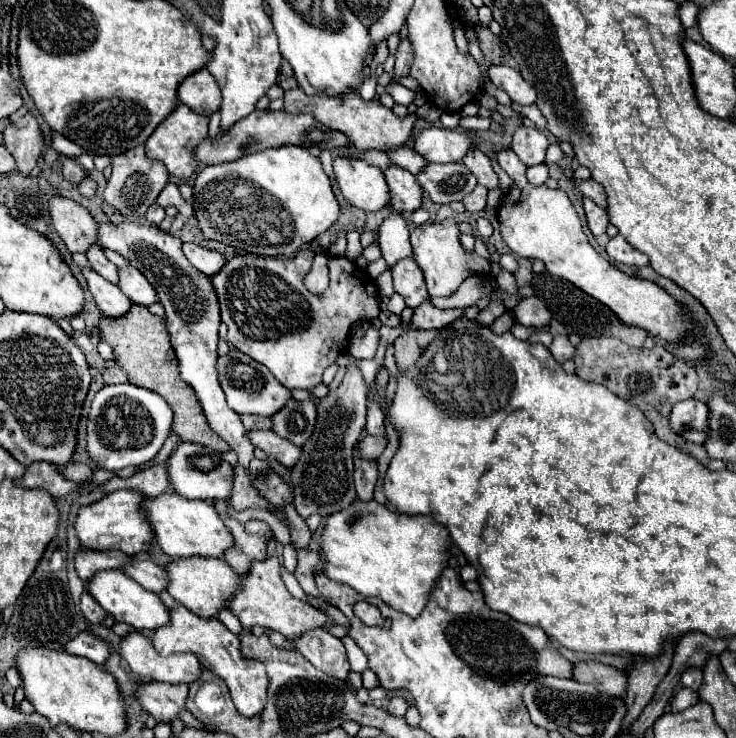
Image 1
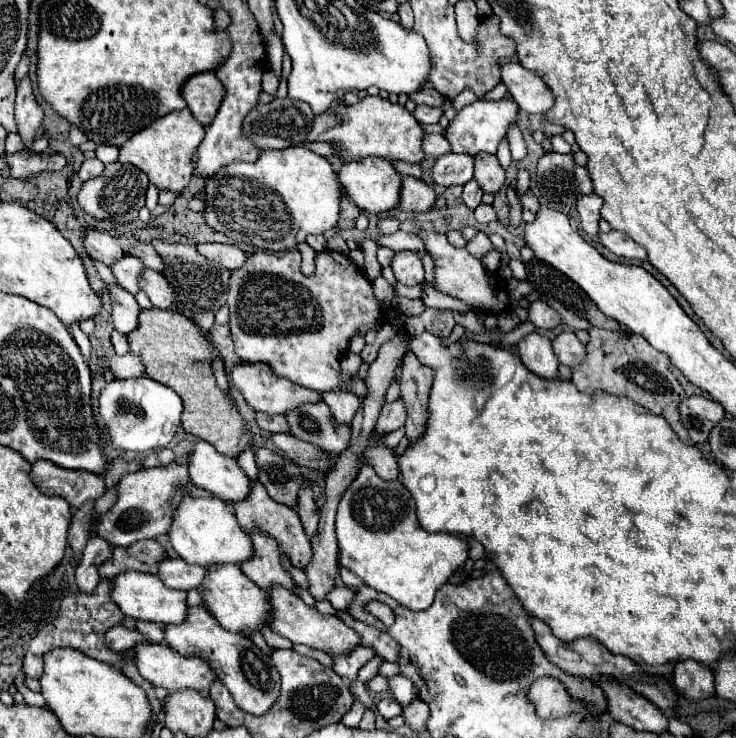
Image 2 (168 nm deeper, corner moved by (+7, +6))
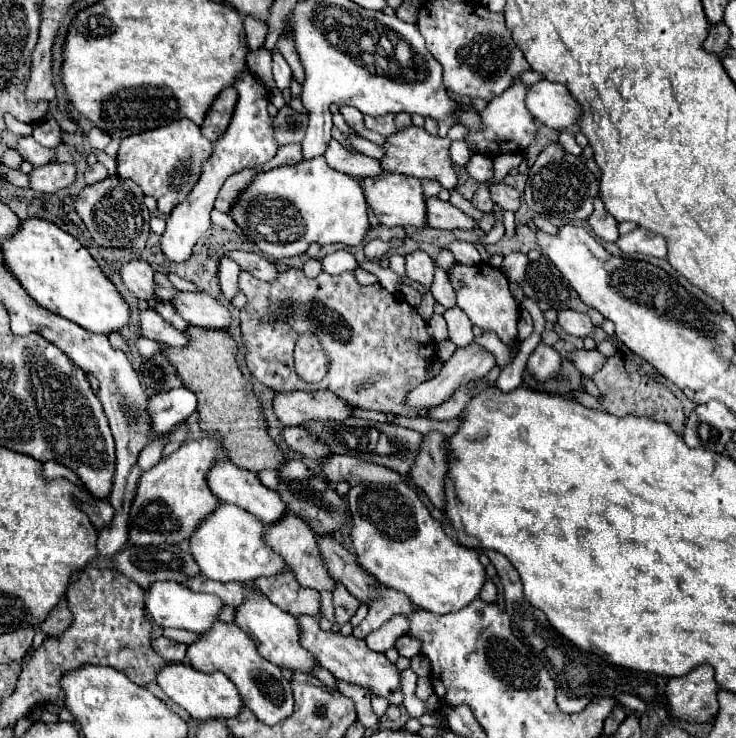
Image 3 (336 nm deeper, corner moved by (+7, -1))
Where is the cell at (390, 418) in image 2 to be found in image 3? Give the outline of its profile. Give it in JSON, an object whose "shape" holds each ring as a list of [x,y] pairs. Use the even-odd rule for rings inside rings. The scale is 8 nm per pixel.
{"shape":[[[472,342],[464,348],[458,348],[452,358],[444,362],[440,374],[414,388],[408,394],[406,402],[416,408],[436,408],[444,404],[460,384],[488,374],[494,366],[496,358]]]}

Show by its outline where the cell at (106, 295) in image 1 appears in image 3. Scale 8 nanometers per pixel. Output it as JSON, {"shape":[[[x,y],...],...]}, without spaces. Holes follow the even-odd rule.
{"shape":[[[142,310],[140,312],[140,332],[144,338],[152,338],[158,342],[164,342],[168,346],[186,346],[190,342],[186,332],[176,330],[172,324],[168,324],[160,314],[156,314],[154,310]]]}

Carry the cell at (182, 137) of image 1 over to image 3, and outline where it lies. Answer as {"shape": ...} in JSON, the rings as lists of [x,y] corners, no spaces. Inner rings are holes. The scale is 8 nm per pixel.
{"shape":[[[176,120],[168,126],[142,132],[140,136],[128,136],[120,142],[118,150],[118,176],[136,182],[144,194],[154,196],[158,210],[170,214],[172,208],[184,202],[184,196],[192,192],[196,180],[200,178],[200,168],[204,160],[212,154],[212,142],[206,140],[192,120]]]}

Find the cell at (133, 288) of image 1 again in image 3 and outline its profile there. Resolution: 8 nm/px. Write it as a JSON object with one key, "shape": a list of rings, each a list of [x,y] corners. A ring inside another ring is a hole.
{"shape":[[[178,292],[172,304],[178,310],[178,314],[192,326],[224,330],[232,322],[230,310],[224,304],[220,304],[216,298],[212,298],[210,294]]]}

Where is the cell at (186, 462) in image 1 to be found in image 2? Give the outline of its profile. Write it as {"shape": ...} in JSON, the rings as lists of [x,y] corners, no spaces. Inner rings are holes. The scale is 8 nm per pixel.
{"shape":[[[196,441],[186,459],[190,481],[218,495],[224,501],[240,501],[248,495],[250,479],[236,465],[236,459],[218,453],[210,443]]]}

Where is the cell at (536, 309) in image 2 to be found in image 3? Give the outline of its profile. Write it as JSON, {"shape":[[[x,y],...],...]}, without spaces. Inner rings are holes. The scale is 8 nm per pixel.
{"shape":[[[562,310],[558,314],[556,326],[572,336],[578,336],[578,338],[588,338],[596,332],[596,326],[592,324],[592,320],[586,314],[580,314],[574,310]]]}

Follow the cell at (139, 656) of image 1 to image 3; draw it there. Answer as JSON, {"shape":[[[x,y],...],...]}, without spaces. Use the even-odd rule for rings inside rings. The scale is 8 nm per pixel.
{"shape":[[[176,662],[176,664],[170,664],[170,666],[162,668],[158,672],[158,684],[176,704],[186,708],[190,712],[190,716],[196,718],[196,720],[236,718],[240,714],[242,706],[244,706],[242,696],[238,694],[234,684],[224,674],[220,674],[220,672],[204,674],[204,672],[192,668],[190,664],[184,664],[184,662]]]}

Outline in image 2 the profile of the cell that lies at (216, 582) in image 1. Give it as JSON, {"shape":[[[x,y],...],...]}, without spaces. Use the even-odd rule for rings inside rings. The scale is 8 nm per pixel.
{"shape":[[[210,565],[206,567],[206,573],[208,577],[204,577],[204,581],[196,587],[196,591],[200,593],[208,613],[212,613],[212,617],[216,617],[220,625],[224,625],[224,629],[240,633],[240,631],[258,631],[260,627],[266,625],[270,613],[268,597],[258,585],[254,585],[240,571],[238,565]]]}

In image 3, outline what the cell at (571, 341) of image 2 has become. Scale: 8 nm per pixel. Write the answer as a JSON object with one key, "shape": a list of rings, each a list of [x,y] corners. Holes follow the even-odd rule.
{"shape":[[[594,348],[594,350],[576,350],[570,360],[574,362],[574,366],[580,372],[584,372],[586,376],[592,376],[594,372],[598,372],[604,366],[606,356]]]}

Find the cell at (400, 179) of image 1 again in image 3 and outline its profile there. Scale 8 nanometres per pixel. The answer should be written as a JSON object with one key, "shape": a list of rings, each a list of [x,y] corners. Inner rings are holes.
{"shape":[[[428,198],[426,210],[428,210],[428,224],[432,228],[444,228],[444,230],[476,230],[478,228],[478,222],[474,218],[454,208],[450,202],[442,202],[440,198]]]}

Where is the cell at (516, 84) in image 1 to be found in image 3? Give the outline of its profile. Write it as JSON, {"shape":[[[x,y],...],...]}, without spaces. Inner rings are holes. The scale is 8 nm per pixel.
{"shape":[[[540,80],[538,84],[532,84],[528,88],[526,104],[536,120],[556,130],[570,128],[582,116],[578,102],[560,82]]]}

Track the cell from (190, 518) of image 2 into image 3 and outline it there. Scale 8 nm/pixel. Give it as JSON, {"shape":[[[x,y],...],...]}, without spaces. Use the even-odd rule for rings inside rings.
{"shape":[[[220,504],[216,512],[200,524],[190,540],[190,552],[198,562],[202,574],[218,582],[250,582],[288,570],[288,564],[284,564],[282,556],[264,542],[264,524],[234,504]]]}

